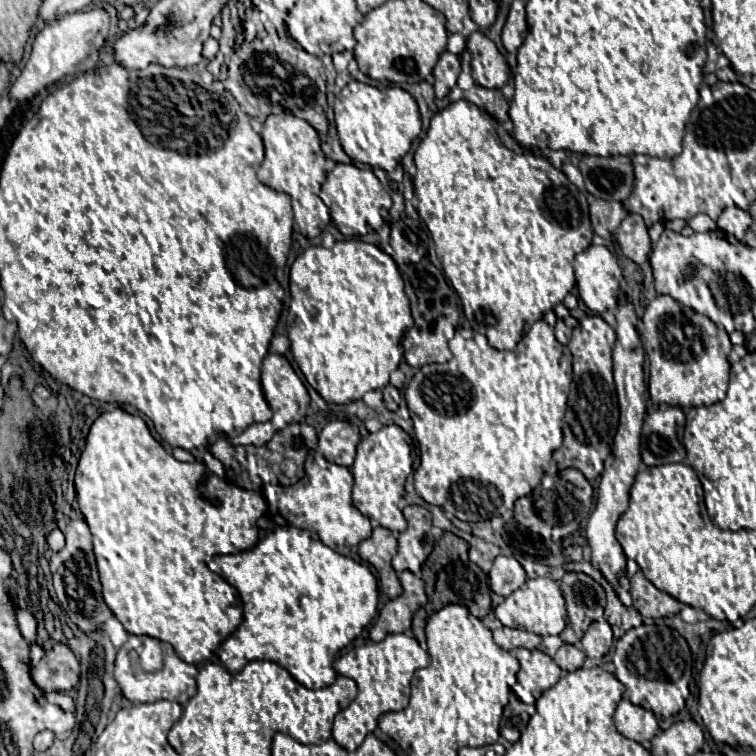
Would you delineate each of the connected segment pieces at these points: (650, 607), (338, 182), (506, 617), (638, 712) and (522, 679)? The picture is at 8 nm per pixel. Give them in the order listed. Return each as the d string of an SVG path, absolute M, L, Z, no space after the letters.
M637 570L631 576L631 596L633 596L633 606L641 612L641 616L647 616L647 618L665 618L681 610L681 604L669 594L657 590L643 576L641 570Z
M337 164L329 174L327 180L321 186L319 197L328 206L334 225L345 236L363 236L371 230L378 230L383 224L383 214L391 208L391 198L383 190L383 186L377 176L371 170L361 170L355 164Z
M551 578L527 580L521 588L517 588L495 608L495 616L501 620L503 626L509 626L509 628L521 628L539 636L561 634L563 628L567 626L567 612L565 612L565 600L561 594L561 584Z
M621 700L617 704L613 722L615 722L615 728L625 738L635 740L635 742L651 740L657 734L657 730L659 730L655 714L645 710L645 708L641 708L641 706L631 704L629 700Z
M517 648L513 652L521 664L521 670L517 674L517 682L531 690L535 698L539 698L547 688L551 688L561 678L561 668L553 662L551 656L543 654L541 650L527 650Z

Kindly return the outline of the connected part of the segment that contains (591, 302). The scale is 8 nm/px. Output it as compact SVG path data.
M589 246L575 256L573 262L577 276L577 290L585 306L603 314L619 306L619 292L623 286L623 268L605 246Z

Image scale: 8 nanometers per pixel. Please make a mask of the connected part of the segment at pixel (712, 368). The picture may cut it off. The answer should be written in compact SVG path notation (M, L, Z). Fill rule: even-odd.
M657 296L643 314L643 324L647 336L643 336L645 354L649 358L649 394L655 404L679 406L679 408L693 408L693 406L711 406L723 400L729 382L729 360L721 350L717 326L707 320L705 316L693 312L691 308L681 306L671 296Z

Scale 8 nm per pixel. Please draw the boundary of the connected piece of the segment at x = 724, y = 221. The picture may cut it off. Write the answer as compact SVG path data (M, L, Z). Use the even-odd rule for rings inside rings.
M737 206L725 208L725 210L721 212L721 216L717 218L717 226L719 226L723 232L735 236L737 240L743 240L743 236L745 236L745 232L749 230L751 222L753 222L753 220L751 220L749 212L741 210L741 208L737 208Z

